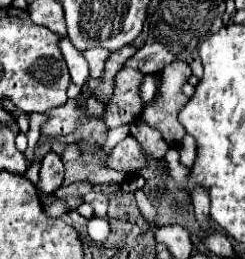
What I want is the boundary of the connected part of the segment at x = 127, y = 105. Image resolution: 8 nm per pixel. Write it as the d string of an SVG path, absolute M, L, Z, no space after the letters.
M125 67L117 73L115 91L113 91L113 97L111 97L111 101L107 105L107 111L105 111L105 123L109 127L119 127L119 125L135 121L145 107L157 103L159 89L163 85L161 73L153 75L153 79L157 83L157 93L153 95L153 99L149 103L145 103L141 99L141 93L139 93L139 87L141 87L143 79L145 79L145 73L137 71L137 69L131 69L131 67Z

